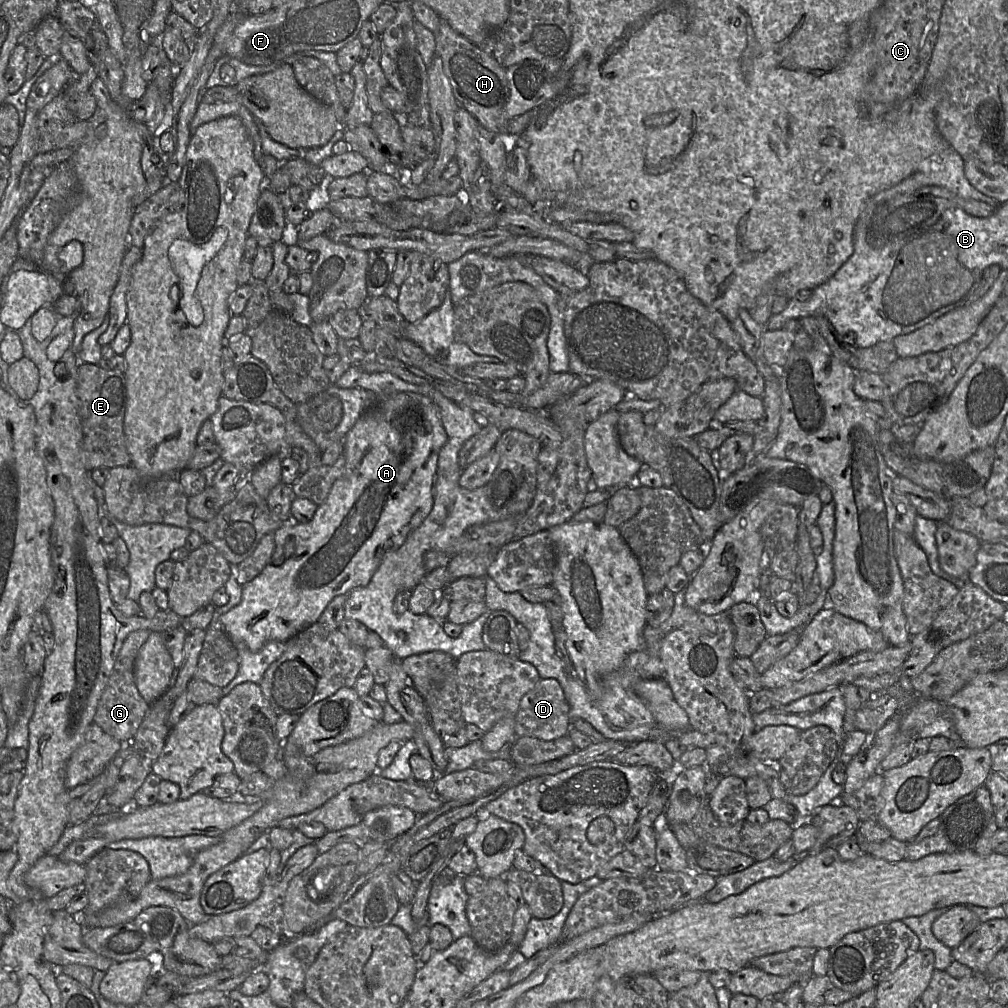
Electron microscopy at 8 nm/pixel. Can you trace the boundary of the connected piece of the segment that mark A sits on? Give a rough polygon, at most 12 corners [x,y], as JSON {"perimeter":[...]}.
{"perimeter":[[398,392],[216,623],[259,651],[366,586],[430,513],[438,406]]}

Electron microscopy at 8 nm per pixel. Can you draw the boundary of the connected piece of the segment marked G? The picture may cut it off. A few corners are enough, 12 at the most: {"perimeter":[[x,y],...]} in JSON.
{"perimeter":[[150,632],[125,638],[94,716],[123,744],[149,709],[136,656]]}

